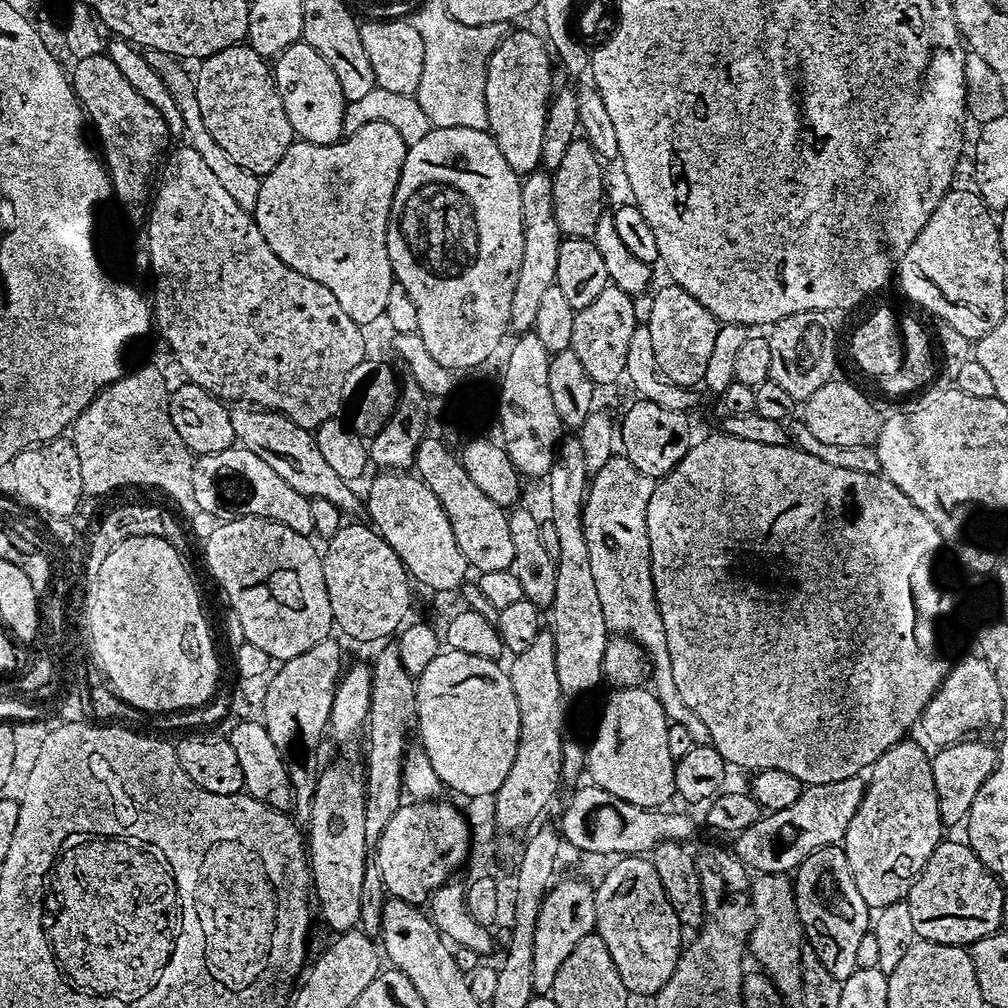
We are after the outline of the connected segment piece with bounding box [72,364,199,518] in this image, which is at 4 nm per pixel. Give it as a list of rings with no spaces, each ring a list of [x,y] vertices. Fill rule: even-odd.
[[[157,365],[144,366],[136,369],[134,372],[129,371],[120,377],[119,380],[111,381],[105,389],[101,389],[95,399],[92,400],[90,406],[83,411],[72,427],[72,441],[75,449],[78,451],[78,458],[81,459],[82,486],[87,497],[102,498],[102,495],[112,491],[114,488],[122,488],[124,486],[148,486],[156,488],[164,492],[168,497],[172,498],[179,510],[184,514],[183,517],[189,518],[196,513],[199,508],[194,499],[194,480],[193,480],[193,462],[194,454],[186,446],[182,438],[179,437],[174,424],[170,422],[169,416],[169,398],[162,374]]]

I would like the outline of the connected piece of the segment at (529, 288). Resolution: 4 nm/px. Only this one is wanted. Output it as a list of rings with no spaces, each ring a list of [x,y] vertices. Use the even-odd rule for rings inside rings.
[[[544,170],[529,172],[520,182],[522,198],[522,262],[518,279],[514,281],[514,295],[510,298],[508,327],[513,333],[532,331],[538,314],[540,299],[550,286],[556,284],[558,250],[562,239],[558,218],[554,218],[554,186],[552,177]]]

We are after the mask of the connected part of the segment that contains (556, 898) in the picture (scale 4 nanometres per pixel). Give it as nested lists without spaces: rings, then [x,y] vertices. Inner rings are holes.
[[[557,879],[540,907],[540,920],[534,934],[534,984],[533,993],[551,993],[554,974],[558,966],[566,962],[570,950],[582,938],[586,938],[596,927],[596,894],[593,885],[584,880]]]

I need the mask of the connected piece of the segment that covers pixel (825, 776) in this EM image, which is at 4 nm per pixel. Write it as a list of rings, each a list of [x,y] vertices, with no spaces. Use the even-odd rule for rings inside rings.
[[[717,434],[708,436],[705,440],[697,439],[686,458],[670,470],[658,481],[654,494],[650,494],[650,502],[646,506],[646,534],[650,538],[650,570],[652,571],[652,582],[656,591],[656,601],[662,614],[662,626],[666,626],[666,646],[670,654],[670,670],[674,674],[674,686],[678,686],[678,694],[682,694],[682,702],[698,714],[702,726],[706,726],[708,740],[712,747],[722,754],[724,763],[736,768],[752,768],[751,770],[786,770],[786,774],[794,774],[800,783],[807,786],[809,784],[825,784],[826,782],[838,782],[842,778],[861,775],[865,770],[871,769],[872,764],[882,754],[886,754],[894,745],[909,735],[908,732],[917,727],[920,723],[922,710],[933,694],[938,690],[940,683],[946,678],[950,667],[950,659],[944,653],[944,635],[951,626],[952,611],[956,608],[956,600],[952,597],[952,592],[940,581],[940,576],[936,573],[936,563],[940,560],[940,548],[945,547],[943,538],[938,534],[934,522],[894,486],[894,482],[885,480],[883,475],[872,472],[859,472],[856,468],[843,468],[840,464],[831,464],[828,460],[823,460],[820,456],[815,456],[812,452],[799,452],[788,444],[782,446],[761,446],[758,442],[746,442],[743,438],[734,438]]]

